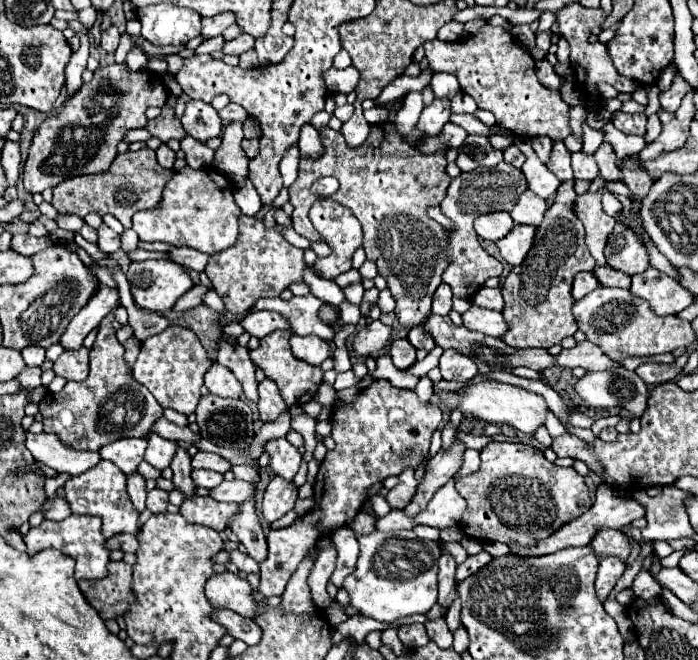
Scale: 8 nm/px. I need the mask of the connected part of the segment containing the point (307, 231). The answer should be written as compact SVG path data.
M391 101L385 105L391 109L389 119L371 125L369 137L359 147L349 147L343 133L333 131L331 127L323 127L319 135L325 151L319 159L301 159L299 177L289 187L289 201L295 207L291 215L293 229L309 241L323 241L323 237L319 237L307 215L307 211L315 203L311 185L315 175L333 175L339 181L339 191L333 199L347 205L361 221L363 249L367 261L373 261L377 265L379 275L385 277L387 289L391 291L397 303L395 315L399 323L411 329L415 325L421 325L431 313L433 293L437 285L441 285L443 269L447 269L449 265L447 229L433 221L427 215L427 209L433 205L441 205L451 177L445 171L447 149L441 149L433 155L425 155L419 151L419 141L423 141L425 137L423 133L419 133L417 127L407 135L397 131L397 103L399 101Z

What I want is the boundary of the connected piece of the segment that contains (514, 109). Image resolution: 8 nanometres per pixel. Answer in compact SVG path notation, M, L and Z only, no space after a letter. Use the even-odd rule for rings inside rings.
M485 23L473 39L461 45L439 39L427 41L425 57L435 73L453 73L459 79L461 89L477 101L477 107L491 111L497 119L497 125L511 131L513 135L529 139L541 135L565 139L571 135L569 105L561 99L559 91L547 89L537 81L531 53L523 49L505 29Z

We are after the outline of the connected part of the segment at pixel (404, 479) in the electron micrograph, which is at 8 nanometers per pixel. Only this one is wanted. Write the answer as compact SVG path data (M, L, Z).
M413 469L403 471L399 475L399 483L385 497L387 503L389 503L389 507L391 509L403 509L411 501L413 493L415 493L415 487L417 487L417 481L413 477Z

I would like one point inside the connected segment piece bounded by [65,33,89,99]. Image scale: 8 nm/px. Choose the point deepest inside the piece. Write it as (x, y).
(78, 62)

